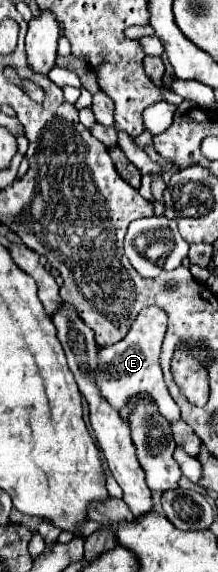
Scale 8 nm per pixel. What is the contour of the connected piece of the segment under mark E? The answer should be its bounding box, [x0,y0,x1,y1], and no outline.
[98,307,180,421]

